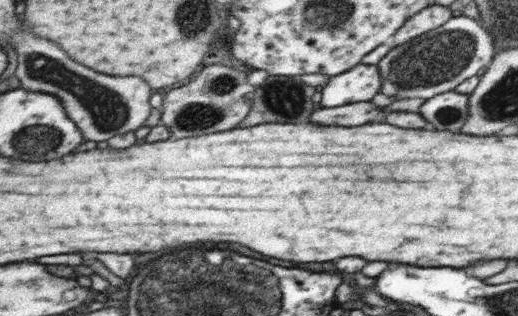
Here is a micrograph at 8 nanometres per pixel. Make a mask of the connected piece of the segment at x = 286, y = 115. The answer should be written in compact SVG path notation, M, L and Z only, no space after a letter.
M269 75L263 86L257 86L257 92L255 92L253 104L251 104L251 112L239 124L238 128L247 128L247 126L257 126L257 124L269 122L277 122L277 124L307 123L313 112L311 98L315 92L315 87L303 84L298 76Z

